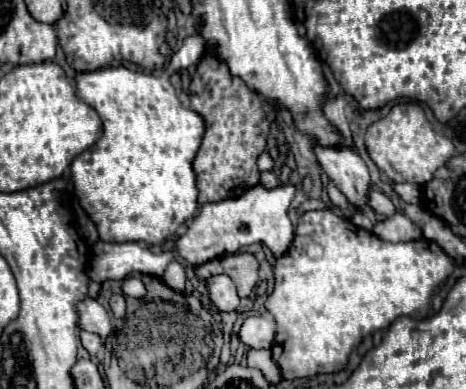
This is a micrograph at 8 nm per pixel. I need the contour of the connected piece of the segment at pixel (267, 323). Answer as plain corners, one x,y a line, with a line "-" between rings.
249,316
241,324
239,338
249,348
269,350
275,340
275,320
269,316

